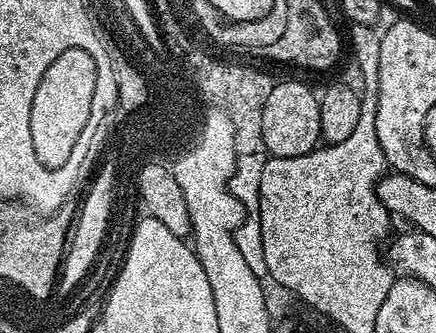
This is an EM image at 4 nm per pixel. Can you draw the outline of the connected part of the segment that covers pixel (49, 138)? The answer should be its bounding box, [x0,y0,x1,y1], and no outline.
[32,51,99,174]

